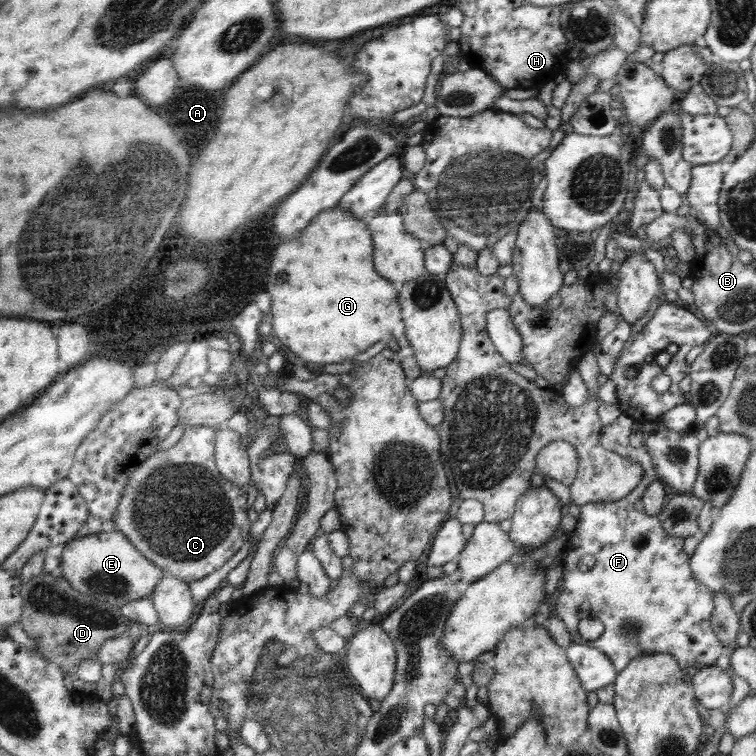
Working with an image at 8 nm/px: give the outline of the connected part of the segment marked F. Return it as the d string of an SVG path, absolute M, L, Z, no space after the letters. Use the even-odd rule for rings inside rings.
M622 415L618 417L613 423L606 425L600 430L599 443L606 448L606 450L615 452L622 457L628 458L628 460L636 459L636 461L644 467L644 479L642 481L641 488L640 490L629 493L628 496L624 496L624 498L620 498L620 500L615 500L614 502L598 501L591 505L584 504L581 506L581 513L580 516L577 517L576 528L570 532L568 541L565 544L565 551L563 553L564 584L562 584L562 592L560 592L558 600L556 600L555 610L558 617L565 623L566 629L572 638L572 643L585 644L586 646L590 645L592 648L598 648L600 652L604 652L604 654L610 658L610 662L612 662L614 668L618 672L623 668L626 668L626 665L630 662L630 660L636 658L636 656L640 656L640 654L660 654L660 652L674 656L674 658L676 658L676 662L678 662L678 666L680 666L680 668L684 671L694 665L698 667L712 666L722 653L726 653L726 649L722 646L722 644L720 644L720 640L718 640L711 628L711 617L714 610L713 594L708 588L706 588L706 586L699 584L693 578L691 572L691 556L686 554L684 551L684 539L666 534L666 532L664 532L662 522L660 522L657 515L649 515L648 513L640 512L634 507L636 500L641 499L641 496L643 495L642 491L645 491L646 488L650 486L650 482L658 480L656 476L656 469L654 469L654 465L652 464L652 457L650 457L646 448L644 446L635 448L630 445L630 439L628 436L632 434L632 426L634 426L634 423L635 422L628 416ZM584 555L592 555L596 557L596 565L589 570L588 573L581 573L578 569L578 563ZM587 617L598 618L598 620L602 621L602 624L604 625L604 633L595 641L582 639L578 632L579 622Z

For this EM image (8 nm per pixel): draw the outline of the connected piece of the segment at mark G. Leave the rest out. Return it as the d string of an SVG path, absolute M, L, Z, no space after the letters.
M341 205L326 211L322 216L318 216L318 220L304 232L304 234L308 234L306 238L300 238L296 242L278 243L280 246L276 248L274 266L268 272L270 274L270 292L274 296L274 328L276 328L278 338L284 342L286 348L290 348L294 354L298 354L310 366L319 368L323 364L343 363L346 360L358 358L360 354L370 350L374 344L378 344L382 340L386 342L390 339L394 340L394 330L400 326L400 322L405 322L403 319L404 304L399 286L392 280L388 280L386 276L382 276L382 273L378 272L376 262L374 262L377 246L370 226L366 225L362 220L354 218L352 214L346 213L346 210Z

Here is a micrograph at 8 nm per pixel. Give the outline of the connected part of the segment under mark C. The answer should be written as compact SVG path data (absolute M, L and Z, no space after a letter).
M192 426L175 446L154 453L134 469L116 517L116 528L126 533L144 556L190 584L224 568L250 540L248 486L240 488L216 468L216 430L212 430L210 426Z

